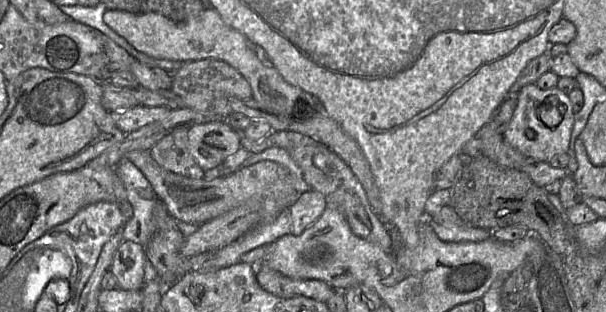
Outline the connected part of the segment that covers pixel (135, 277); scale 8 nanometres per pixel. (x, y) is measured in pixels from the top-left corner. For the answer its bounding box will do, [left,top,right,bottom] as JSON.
[110,240,146,290]

